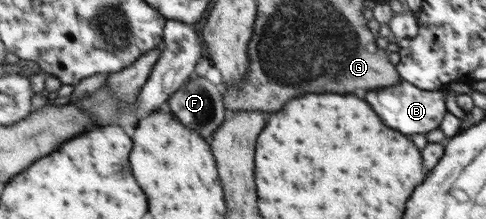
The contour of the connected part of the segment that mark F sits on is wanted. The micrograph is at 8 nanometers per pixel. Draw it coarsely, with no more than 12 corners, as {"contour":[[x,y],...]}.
{"contour":[[192,74],[167,99],[186,127],[208,136],[223,121],[222,84]]}

